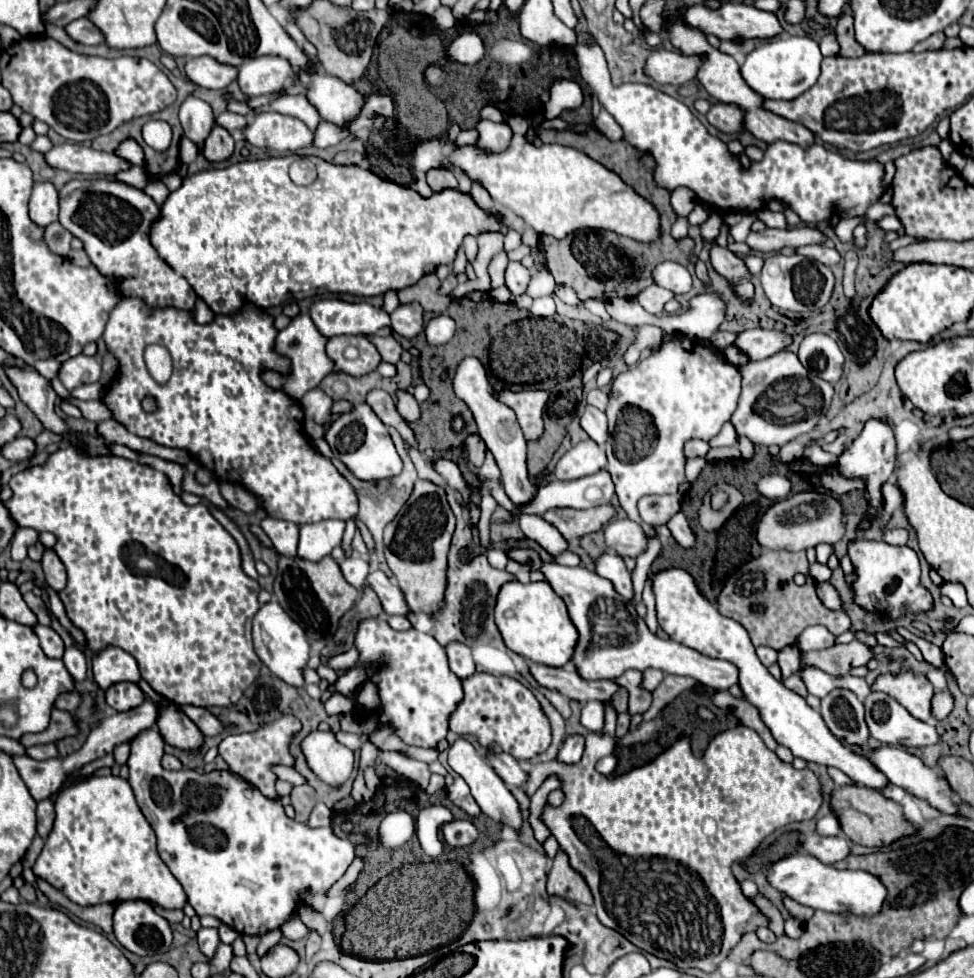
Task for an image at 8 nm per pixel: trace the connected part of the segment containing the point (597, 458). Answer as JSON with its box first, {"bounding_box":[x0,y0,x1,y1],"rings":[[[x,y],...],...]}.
{"bounding_box":[555,438,607,480],"rings":[[[591,438],[579,442],[575,448],[571,448],[555,466],[555,478],[557,480],[575,480],[589,474],[595,474],[597,470],[607,466],[607,454],[605,450]]]}

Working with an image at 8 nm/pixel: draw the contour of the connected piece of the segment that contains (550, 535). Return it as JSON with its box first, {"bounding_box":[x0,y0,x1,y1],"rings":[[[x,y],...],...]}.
{"bounding_box":[519,514,567,556],"rings":[[[519,514],[519,524],[523,534],[529,540],[535,540],[541,548],[545,548],[551,556],[559,556],[561,552],[567,550],[567,540],[559,534],[559,530],[555,526],[551,526],[545,518],[535,516],[535,514]]]}

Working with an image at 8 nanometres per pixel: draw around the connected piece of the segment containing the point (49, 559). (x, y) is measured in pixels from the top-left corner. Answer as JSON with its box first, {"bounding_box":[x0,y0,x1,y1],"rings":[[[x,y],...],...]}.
{"bounding_box":[43,550,67,592],"rings":[[[47,550],[43,554],[43,572],[45,572],[45,582],[55,590],[55,592],[61,592],[67,584],[67,572],[65,572],[65,566],[63,562],[57,558],[57,554],[53,550]]]}

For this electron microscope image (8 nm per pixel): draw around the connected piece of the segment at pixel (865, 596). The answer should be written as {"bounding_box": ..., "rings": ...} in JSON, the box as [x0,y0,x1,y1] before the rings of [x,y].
{"bounding_box":[849,540,933,618],"rings":[[[855,540],[849,544],[849,556],[857,570],[857,582],[851,586],[857,604],[867,610],[879,610],[891,618],[903,616],[907,610],[923,612],[933,606],[931,594],[919,584],[919,558],[909,546],[891,546],[887,542]]]}

